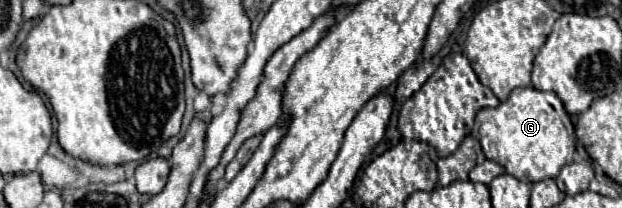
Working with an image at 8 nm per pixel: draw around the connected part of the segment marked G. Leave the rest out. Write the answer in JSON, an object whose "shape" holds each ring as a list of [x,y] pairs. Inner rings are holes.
{"shape":[[[531,86],[515,88],[497,108],[479,110],[477,122],[485,158],[501,164],[507,174],[521,178],[521,182],[533,184],[545,178],[557,178],[559,170],[573,162],[574,125],[554,92],[535,90]]]}

